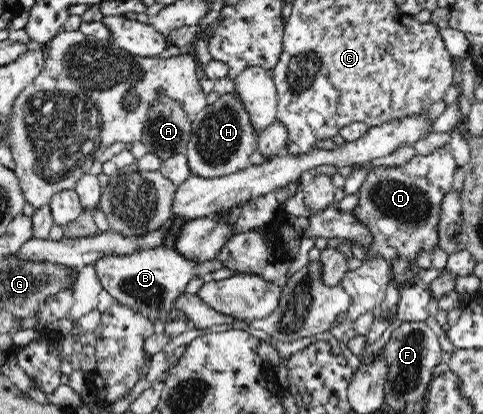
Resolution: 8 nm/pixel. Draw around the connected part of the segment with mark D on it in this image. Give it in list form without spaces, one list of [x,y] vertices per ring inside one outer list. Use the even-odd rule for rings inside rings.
[[[450,145],[438,147],[433,153],[420,157],[402,166],[376,166],[362,184],[357,196],[358,205],[353,209],[355,216],[373,231],[374,243],[369,255],[378,255],[385,261],[396,257],[415,259],[420,249],[432,252],[439,243],[438,222],[442,197],[452,188],[452,175],[456,169]]]

